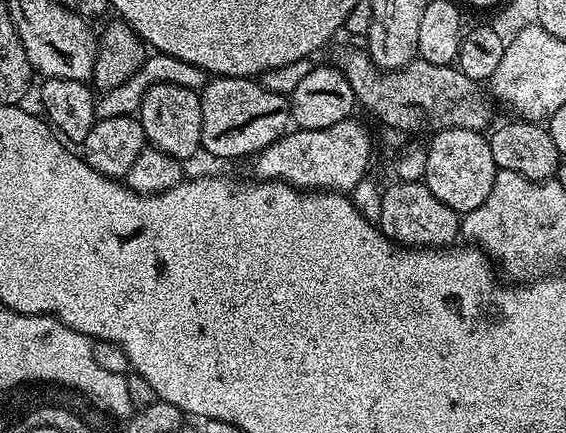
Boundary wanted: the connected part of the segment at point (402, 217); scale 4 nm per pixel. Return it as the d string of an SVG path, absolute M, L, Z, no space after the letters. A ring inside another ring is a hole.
M396 179L382 189L381 218L378 227L396 244L413 248L438 248L456 243L461 232L460 213L454 212L422 179L405 181ZM456 236L456 240L455 240Z

